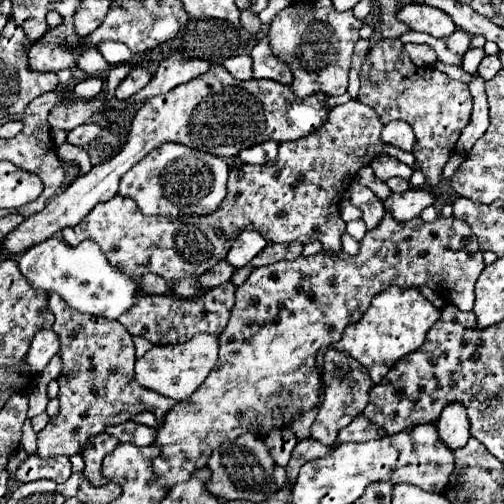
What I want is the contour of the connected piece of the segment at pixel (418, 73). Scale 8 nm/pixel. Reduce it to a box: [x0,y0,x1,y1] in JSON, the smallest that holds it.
[358,39,472,185]

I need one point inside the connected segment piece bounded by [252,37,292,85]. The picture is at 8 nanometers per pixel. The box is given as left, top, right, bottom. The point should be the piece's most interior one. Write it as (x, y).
(266, 66)

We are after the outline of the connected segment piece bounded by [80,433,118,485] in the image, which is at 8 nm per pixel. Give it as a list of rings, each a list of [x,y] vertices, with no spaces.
[[[104,433],[104,435],[96,435],[96,439],[92,439],[92,443],[88,443],[88,447],[84,447],[84,451],[80,453],[84,459],[84,471],[82,473],[90,479],[92,485],[108,483],[108,479],[100,471],[100,463],[116,445],[118,445],[118,439]]]

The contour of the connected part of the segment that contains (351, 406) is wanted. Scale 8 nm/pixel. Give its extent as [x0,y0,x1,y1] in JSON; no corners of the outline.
[310,349,372,447]

